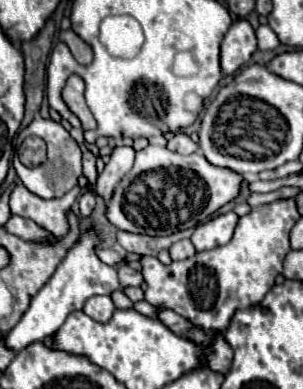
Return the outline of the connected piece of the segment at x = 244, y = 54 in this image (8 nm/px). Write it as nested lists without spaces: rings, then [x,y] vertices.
[[[244,18],[236,20],[222,40],[222,54],[220,54],[222,72],[234,74],[242,64],[250,60],[256,48],[258,48],[258,40],[250,22]]]

